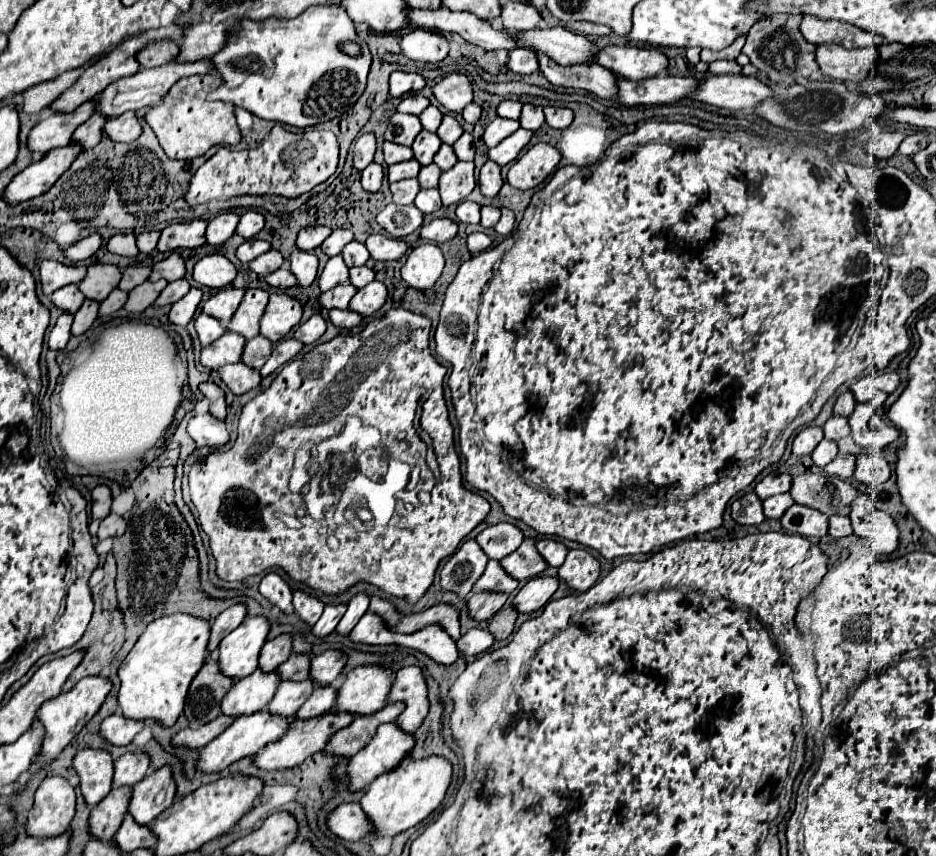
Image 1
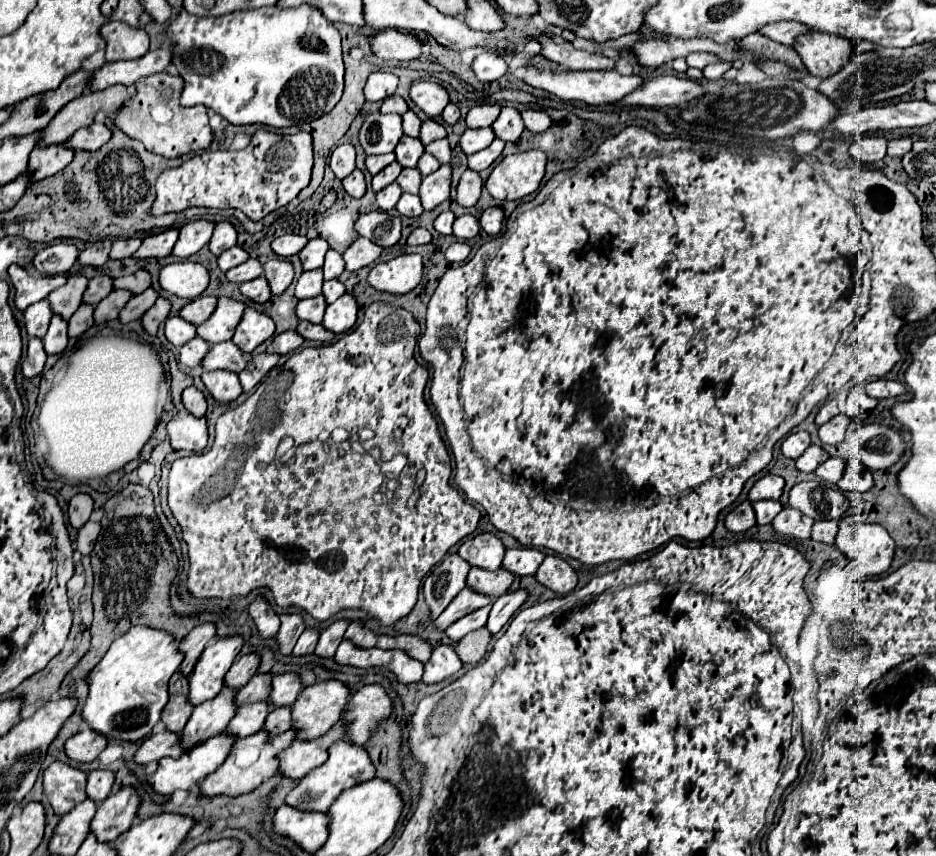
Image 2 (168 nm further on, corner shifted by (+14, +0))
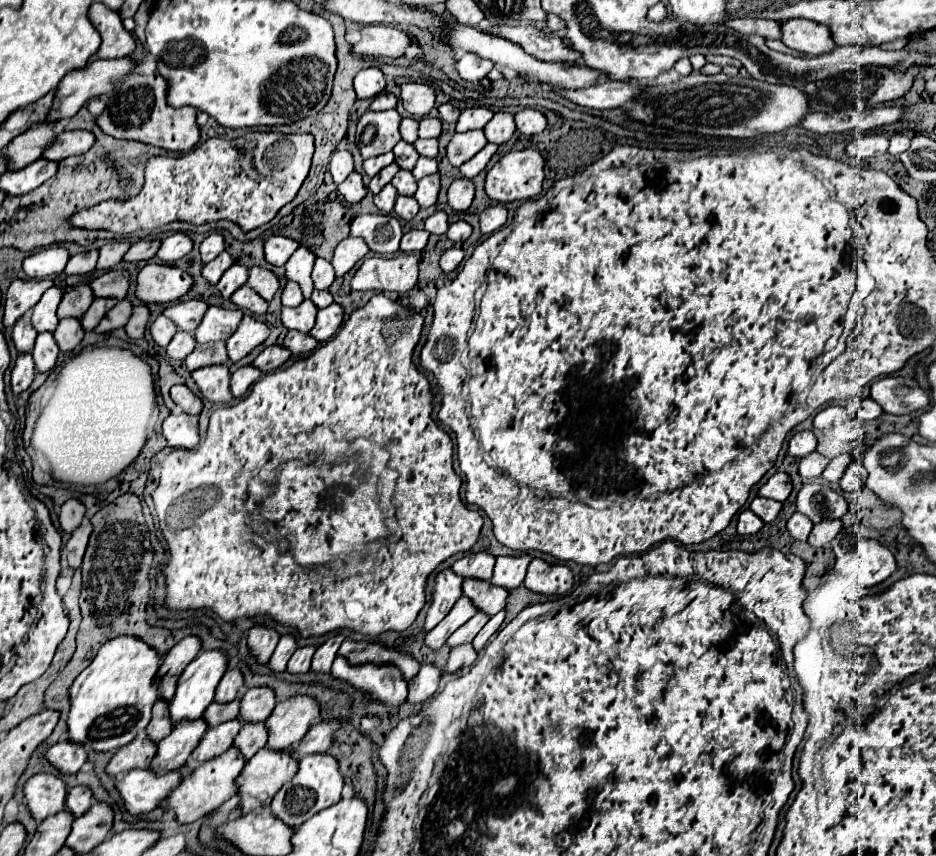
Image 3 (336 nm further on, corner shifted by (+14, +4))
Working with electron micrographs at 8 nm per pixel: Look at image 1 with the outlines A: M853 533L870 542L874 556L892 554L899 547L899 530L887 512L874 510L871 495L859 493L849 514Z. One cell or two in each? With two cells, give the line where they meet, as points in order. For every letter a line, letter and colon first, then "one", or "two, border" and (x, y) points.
A: one

